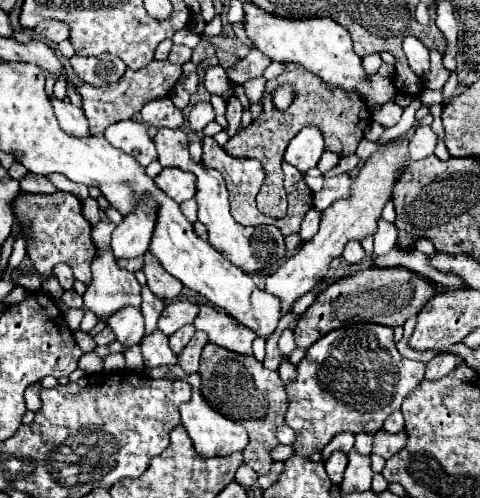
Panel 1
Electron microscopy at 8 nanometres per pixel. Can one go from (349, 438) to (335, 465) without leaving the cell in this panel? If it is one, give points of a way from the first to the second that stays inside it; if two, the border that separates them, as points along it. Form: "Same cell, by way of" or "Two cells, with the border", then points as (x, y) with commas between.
Two cells, with the border (322, 460), (329, 458), (331, 453), (334, 453), (338, 450), (343, 451), (343, 453), (347, 454)

